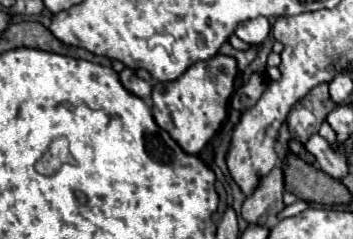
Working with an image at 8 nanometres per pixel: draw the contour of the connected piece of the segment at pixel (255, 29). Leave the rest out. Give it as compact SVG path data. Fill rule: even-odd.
M255 17L255 19L243 21L235 29L235 35L239 39L243 39L245 43L249 43L249 45L263 43L269 33L271 33L271 25L269 25L269 21L265 17Z

